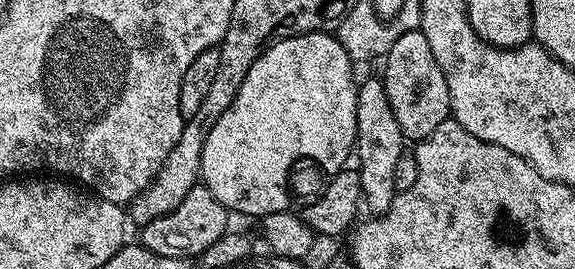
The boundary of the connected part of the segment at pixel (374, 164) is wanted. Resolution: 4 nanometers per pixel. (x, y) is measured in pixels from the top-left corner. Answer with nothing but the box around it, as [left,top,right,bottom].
[355,76,403,215]

